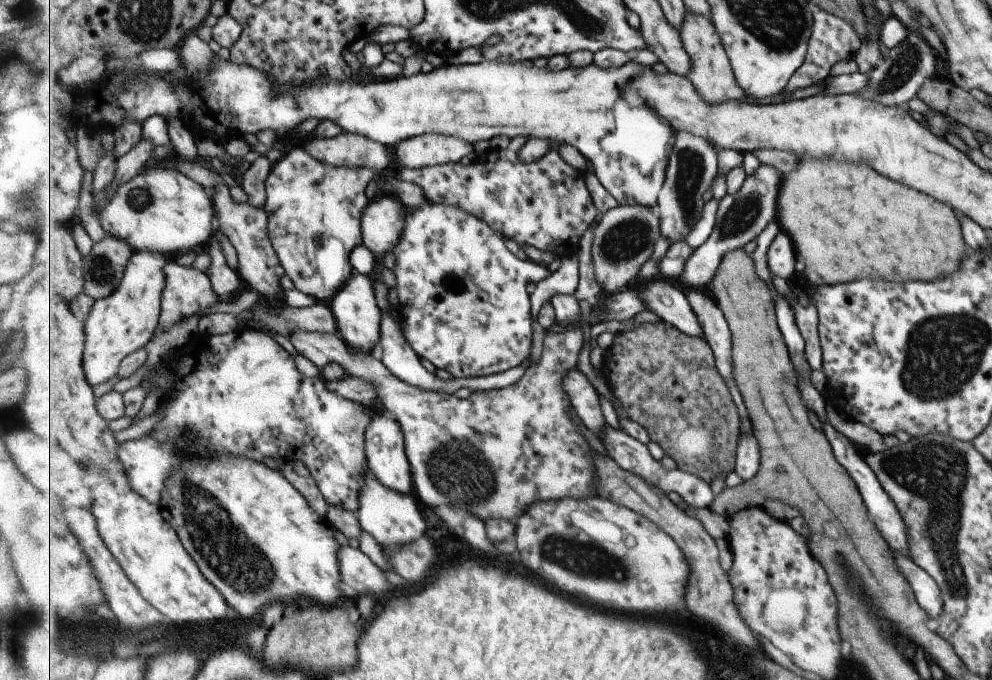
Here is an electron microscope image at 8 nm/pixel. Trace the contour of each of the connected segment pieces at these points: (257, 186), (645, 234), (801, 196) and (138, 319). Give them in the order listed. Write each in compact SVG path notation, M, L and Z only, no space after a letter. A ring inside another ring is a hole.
M261 156L245 174L243 178L243 188L249 194L249 204L255 208L264 208L267 202L267 178L273 170L273 162L267 156Z
M619 205L614 209L606 211L598 222L594 225L592 242L592 264L594 266L594 276L600 287L609 292L609 295L615 294L623 289L630 288L638 278L641 266L653 256L653 246L659 238L663 238L661 232L661 218L656 210L651 210L647 206Z
M805 156L799 168L785 176L781 188L778 224L793 238L799 254L807 262L806 280L810 289L847 280L851 282L863 276L879 276L885 282L894 283L903 280L933 282L941 276L953 274L959 268L959 260L968 251L963 236L959 234L955 214L947 204L937 202L935 198L911 190L899 182L883 180L883 176L867 164L823 162ZM807 174L813 178L807 180Z
M151 250L134 251L134 256L129 260L123 282L118 290L115 290L111 296L87 303L84 306L83 318L86 328L86 349L84 350L83 368L90 384L99 386L111 378L118 376L121 363L126 356L143 348L151 338L153 332L157 330L160 322L160 312L162 311L163 288L165 288L165 268L167 260L165 256L159 252Z

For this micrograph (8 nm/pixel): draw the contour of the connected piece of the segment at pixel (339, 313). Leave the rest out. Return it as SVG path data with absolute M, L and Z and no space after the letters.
M355 273L350 282L335 295L330 308L337 320L342 339L354 350L363 350L367 354L373 352L375 344L381 341L383 311L379 306L372 278L367 274Z

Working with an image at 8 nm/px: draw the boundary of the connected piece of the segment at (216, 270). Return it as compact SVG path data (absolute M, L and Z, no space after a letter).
M215 239L210 242L209 252L211 261L205 273L207 273L207 276L211 276L215 292L219 296L233 296L241 286L239 274L227 264L225 254L219 250Z

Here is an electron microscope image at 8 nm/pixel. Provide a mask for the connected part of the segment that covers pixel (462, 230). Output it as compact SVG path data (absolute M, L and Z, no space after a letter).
M421 204L419 208L407 208L407 216L405 216L405 228L403 234L399 238L401 244L397 244L395 254L397 256L397 266L395 266L395 274L397 274L397 286L399 298L399 306L397 313L400 320L405 323L403 334L407 338L407 342L411 344L411 348L425 360L429 360L435 367L446 370L454 378L473 378L481 376L489 376L499 372L507 372L509 368L519 366L531 354L531 344L533 344L533 319L531 319L531 300L527 293L527 284L534 282L543 282L545 278L549 278L553 272L549 271L547 265L539 264L527 258L521 260L517 258L505 244L505 240L500 233L495 232L487 222L483 222L481 218L467 214L463 208L459 206L445 206L444 204Z

